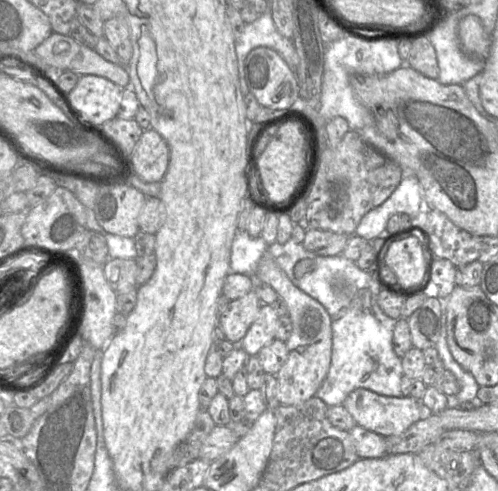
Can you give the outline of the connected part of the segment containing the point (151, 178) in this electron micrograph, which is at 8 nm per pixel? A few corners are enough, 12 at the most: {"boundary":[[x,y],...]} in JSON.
{"boundary":[[155,129],[144,130],[125,160],[129,176],[161,182],[170,150]]}

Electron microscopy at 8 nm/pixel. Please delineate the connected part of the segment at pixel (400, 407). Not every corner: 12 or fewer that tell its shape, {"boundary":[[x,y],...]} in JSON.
{"boundary":[[357,388],[342,406],[383,437],[433,412],[411,397]]}

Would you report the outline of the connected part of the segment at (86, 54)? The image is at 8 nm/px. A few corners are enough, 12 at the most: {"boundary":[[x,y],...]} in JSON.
{"boundary":[[52,32],[34,53],[56,72],[130,87],[126,67]]}

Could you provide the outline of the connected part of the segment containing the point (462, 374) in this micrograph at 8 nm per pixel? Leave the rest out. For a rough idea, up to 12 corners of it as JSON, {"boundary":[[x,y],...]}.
{"boundary":[[445,314],[435,348],[445,369],[457,378],[460,391],[450,406],[477,397],[475,378],[457,363],[447,344]]}

